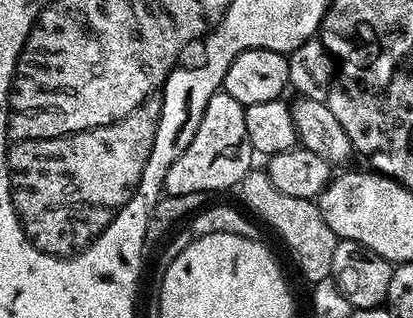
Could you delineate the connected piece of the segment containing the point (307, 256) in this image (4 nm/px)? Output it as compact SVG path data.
M252 169L244 176L240 184L241 191L242 199L246 202L245 210L263 224L266 222L282 238L283 245L290 250L290 255L294 258L299 273L307 279L307 284L313 285L331 278L332 257L336 254L339 238L336 233L332 233L332 229L328 229L328 221L324 221L314 199L288 197L288 193L280 193L280 189L272 185L262 169Z

